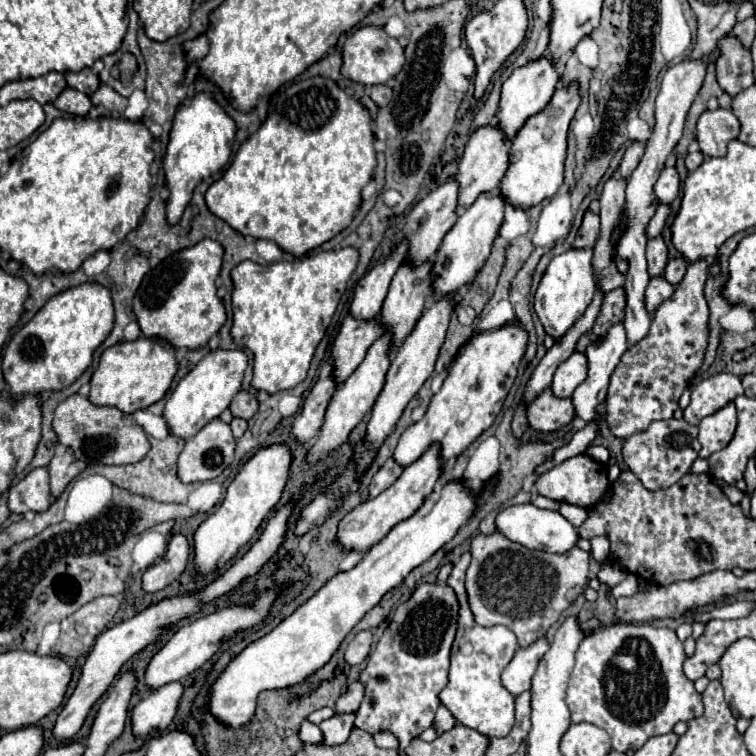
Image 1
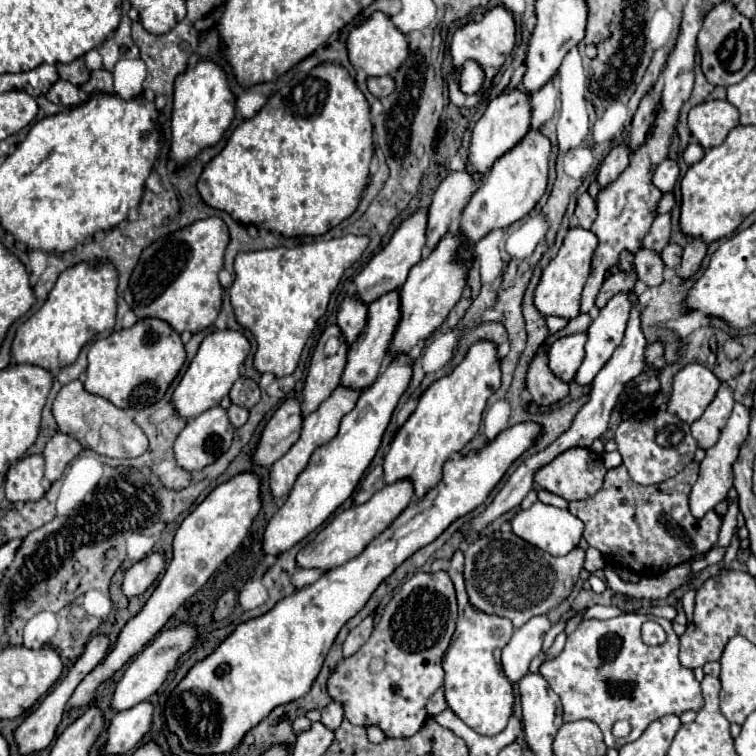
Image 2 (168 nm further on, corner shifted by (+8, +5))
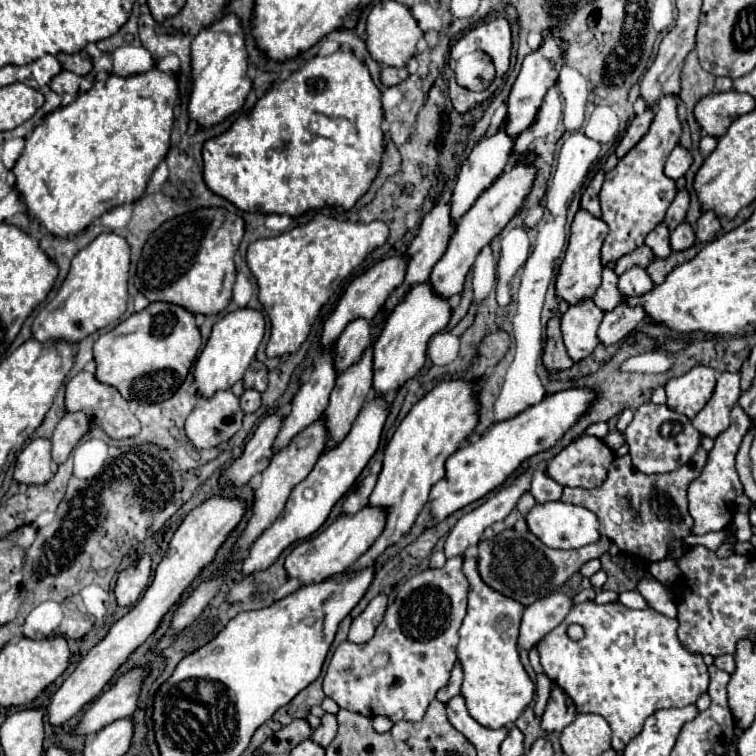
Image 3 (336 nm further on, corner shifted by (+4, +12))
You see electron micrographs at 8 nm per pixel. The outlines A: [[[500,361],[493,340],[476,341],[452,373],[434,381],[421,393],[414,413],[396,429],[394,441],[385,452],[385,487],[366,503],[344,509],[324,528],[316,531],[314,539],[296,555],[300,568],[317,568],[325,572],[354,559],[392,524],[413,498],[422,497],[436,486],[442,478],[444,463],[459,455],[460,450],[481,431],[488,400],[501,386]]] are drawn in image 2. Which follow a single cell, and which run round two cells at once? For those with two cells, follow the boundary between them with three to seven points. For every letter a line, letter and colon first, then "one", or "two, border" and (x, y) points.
A: two, border (385, 484), (394, 482), (399, 478), (407, 478), (413, 485), (413, 497)

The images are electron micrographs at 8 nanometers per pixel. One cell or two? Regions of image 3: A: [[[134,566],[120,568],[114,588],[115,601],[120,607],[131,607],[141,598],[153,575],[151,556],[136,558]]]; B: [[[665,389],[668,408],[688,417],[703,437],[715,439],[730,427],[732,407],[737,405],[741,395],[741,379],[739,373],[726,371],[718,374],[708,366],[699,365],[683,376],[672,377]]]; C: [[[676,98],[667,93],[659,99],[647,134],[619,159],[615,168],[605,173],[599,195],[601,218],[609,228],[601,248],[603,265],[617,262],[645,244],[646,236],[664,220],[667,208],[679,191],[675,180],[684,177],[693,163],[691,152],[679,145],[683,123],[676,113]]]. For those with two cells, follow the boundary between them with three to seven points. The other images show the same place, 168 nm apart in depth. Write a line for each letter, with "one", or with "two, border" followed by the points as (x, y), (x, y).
A: one
B: two, border (718, 374), (713, 392), (692, 420)
C: two, border (678, 144), (667, 156), (663, 168), (663, 172), (674, 181)

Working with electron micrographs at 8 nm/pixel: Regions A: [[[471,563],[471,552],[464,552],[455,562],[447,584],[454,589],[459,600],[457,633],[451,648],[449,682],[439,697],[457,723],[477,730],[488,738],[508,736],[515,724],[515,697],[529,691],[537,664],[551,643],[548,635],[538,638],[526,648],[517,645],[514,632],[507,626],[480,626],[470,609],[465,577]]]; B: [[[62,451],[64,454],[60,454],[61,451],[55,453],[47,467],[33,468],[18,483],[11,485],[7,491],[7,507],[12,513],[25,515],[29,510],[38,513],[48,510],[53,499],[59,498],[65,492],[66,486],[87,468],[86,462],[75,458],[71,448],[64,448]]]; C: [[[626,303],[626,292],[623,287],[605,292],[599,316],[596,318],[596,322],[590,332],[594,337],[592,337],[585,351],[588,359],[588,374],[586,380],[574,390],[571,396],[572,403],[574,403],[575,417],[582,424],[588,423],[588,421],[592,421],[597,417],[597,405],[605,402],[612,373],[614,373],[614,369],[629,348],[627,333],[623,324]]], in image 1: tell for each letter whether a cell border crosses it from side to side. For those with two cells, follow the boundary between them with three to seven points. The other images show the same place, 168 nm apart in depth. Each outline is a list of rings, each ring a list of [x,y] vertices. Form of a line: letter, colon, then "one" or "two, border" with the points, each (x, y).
A: two, border (518, 646), (500, 674), (501, 683), (515, 696)
B: two, border (47, 467), (48, 485), (50, 493), (54, 497)
C: two, border (622, 321), (614, 323), (599, 337), (594, 337)

